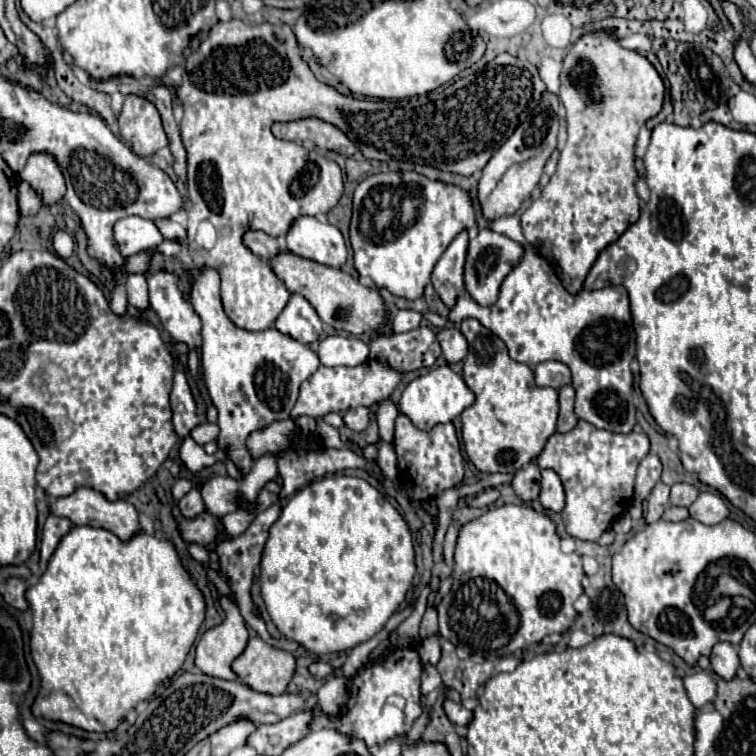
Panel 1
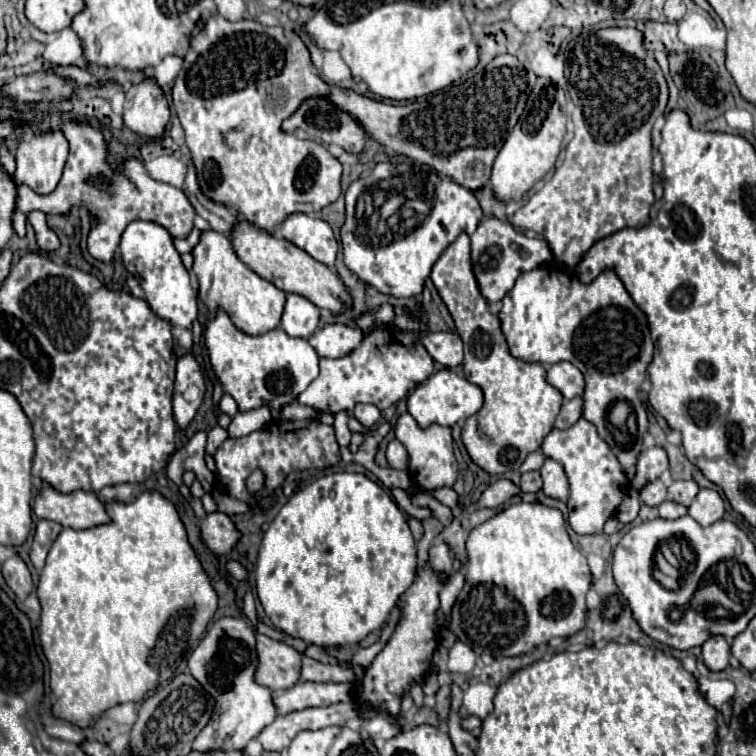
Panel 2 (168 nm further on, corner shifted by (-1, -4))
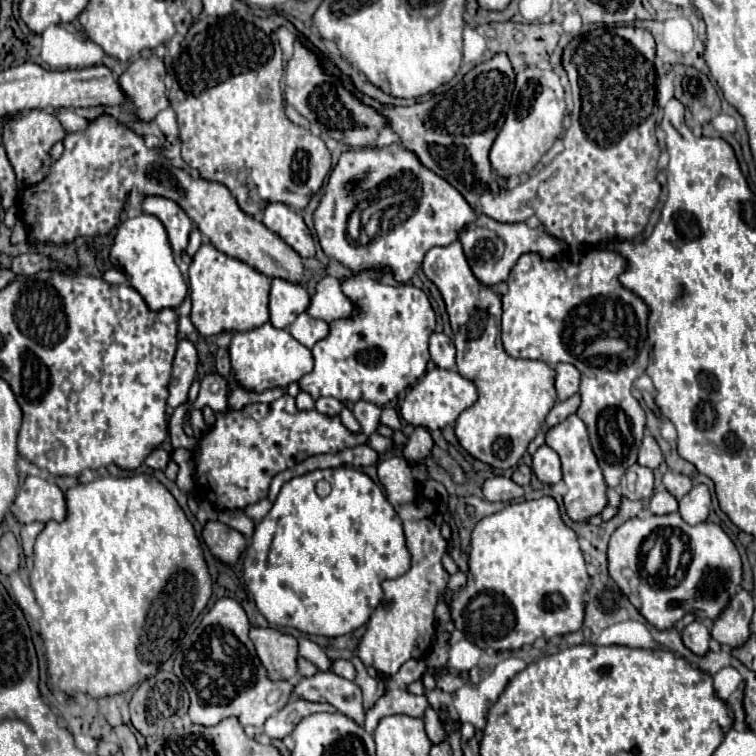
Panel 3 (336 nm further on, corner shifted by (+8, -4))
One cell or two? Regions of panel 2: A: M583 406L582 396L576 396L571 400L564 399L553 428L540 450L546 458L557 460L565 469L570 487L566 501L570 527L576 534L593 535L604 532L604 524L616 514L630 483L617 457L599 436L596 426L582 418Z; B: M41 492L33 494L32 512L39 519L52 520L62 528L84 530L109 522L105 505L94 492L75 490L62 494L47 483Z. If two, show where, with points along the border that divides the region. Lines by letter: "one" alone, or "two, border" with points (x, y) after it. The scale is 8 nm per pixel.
A: two, border (581, 417), (569, 427), (553, 427)
B: one

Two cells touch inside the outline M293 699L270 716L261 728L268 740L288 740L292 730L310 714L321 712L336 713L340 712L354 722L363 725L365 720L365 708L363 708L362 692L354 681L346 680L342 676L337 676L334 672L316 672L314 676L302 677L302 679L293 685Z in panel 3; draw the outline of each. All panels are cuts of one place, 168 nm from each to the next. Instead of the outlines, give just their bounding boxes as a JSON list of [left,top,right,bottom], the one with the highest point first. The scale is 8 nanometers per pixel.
[[293,672,365,725],[261,698,336,740]]

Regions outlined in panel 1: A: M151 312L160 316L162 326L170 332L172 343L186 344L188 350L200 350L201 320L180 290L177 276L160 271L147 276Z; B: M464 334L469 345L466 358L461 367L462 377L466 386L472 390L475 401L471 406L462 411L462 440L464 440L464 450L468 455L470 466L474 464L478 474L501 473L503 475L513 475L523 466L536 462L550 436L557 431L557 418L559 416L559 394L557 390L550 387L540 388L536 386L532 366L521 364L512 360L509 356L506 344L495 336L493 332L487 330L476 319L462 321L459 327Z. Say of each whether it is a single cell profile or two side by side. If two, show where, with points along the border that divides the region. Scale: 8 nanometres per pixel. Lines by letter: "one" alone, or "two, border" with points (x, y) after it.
A: one
B: one

